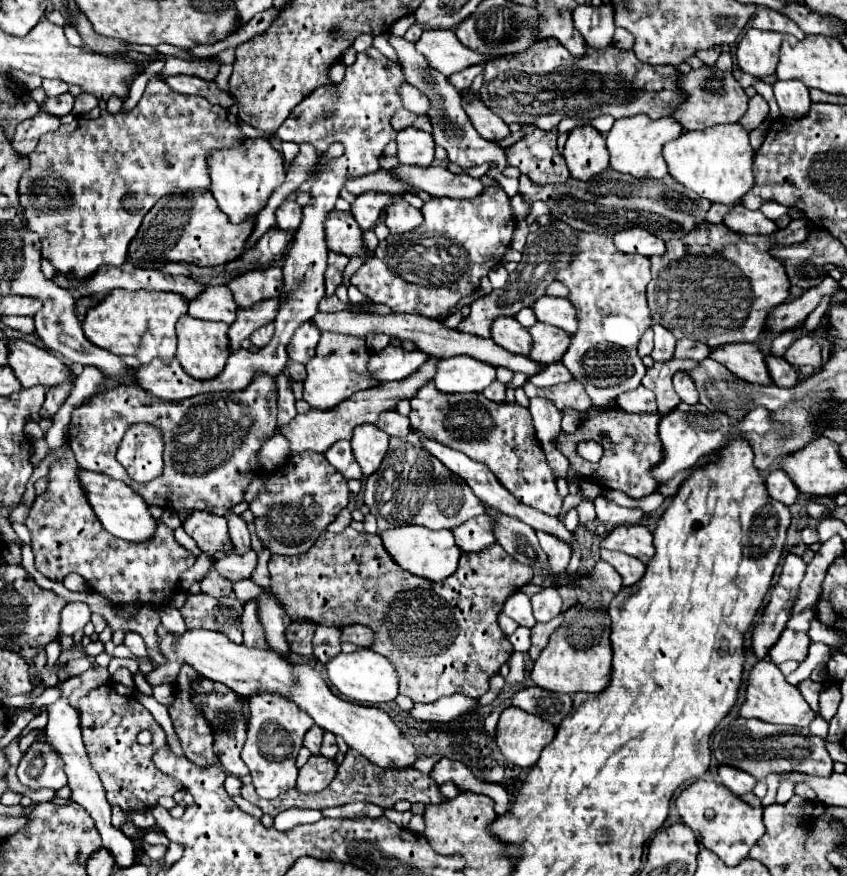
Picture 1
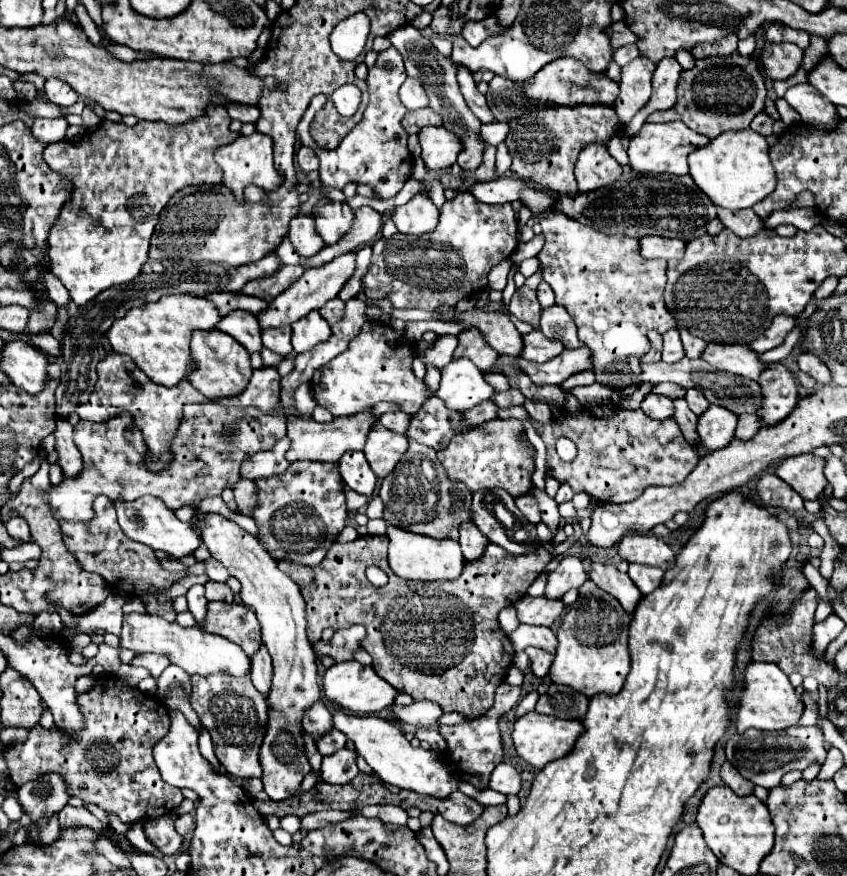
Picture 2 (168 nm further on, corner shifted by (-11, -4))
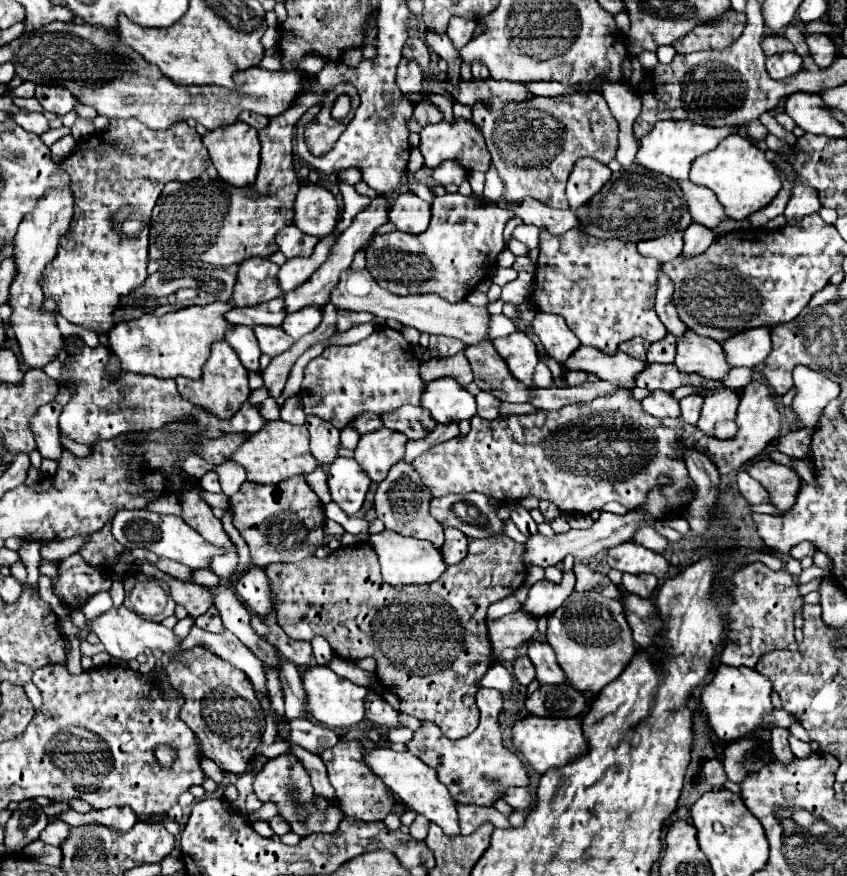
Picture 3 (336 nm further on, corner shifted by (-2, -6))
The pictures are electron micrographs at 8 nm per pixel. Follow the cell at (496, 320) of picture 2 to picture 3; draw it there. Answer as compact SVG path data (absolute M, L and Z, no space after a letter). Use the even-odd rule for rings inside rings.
M346 269L340 275L338 285L330 291L330 303L336 309L346 309L346 311L368 311L380 319L396 319L406 327L414 327L420 333L428 335L446 335L446 337L456 337L464 341L466 345L480 343L480 339L488 339L488 319L490 313L486 307L474 307L468 301L460 303L448 303L440 299L440 295L406 295L398 297L392 295L390 291L384 291L376 279L370 275L370 271L352 271Z

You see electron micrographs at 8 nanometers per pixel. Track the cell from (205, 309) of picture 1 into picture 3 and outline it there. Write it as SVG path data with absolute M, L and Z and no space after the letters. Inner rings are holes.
M234 327L232 331L228 331L228 339L230 347L234 347L234 351L238 353L242 365L252 371L252 373L262 373L260 369L260 347L256 343L254 331L248 327Z

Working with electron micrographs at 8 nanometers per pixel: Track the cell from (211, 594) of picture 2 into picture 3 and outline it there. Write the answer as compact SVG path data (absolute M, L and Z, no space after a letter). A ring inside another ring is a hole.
M144 563L142 565L142 571L146 575L154 575L156 579L164 579L168 585L170 585L170 595L172 599L182 605L190 617L198 617L202 615L204 611L208 611L210 603L208 603L208 591L204 591L202 585L196 585L196 583L184 583L184 581L178 581L178 579L172 579L170 575L164 575L162 571L156 571L152 565Z

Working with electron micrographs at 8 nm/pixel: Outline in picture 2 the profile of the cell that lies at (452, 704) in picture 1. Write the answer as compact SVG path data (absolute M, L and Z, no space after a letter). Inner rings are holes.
M413 703L409 707L393 705L393 711L395 717L407 725L431 727L431 729L439 727L439 717L443 715L443 709L439 709L439 705L433 703Z

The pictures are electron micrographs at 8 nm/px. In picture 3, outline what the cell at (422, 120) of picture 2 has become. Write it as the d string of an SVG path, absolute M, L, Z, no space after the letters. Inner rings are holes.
M420 101L416 107L414 107L414 115L408 123L410 131L414 133L420 133L428 123L440 123L444 117L440 113L440 109L436 105L432 105L430 101Z

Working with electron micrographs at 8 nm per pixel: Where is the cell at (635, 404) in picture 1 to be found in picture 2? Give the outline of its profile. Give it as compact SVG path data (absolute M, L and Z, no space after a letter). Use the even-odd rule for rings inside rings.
M649 393L643 403L641 409L645 415L653 417L653 419L669 419L673 415L673 401L669 397L663 395L653 395Z

